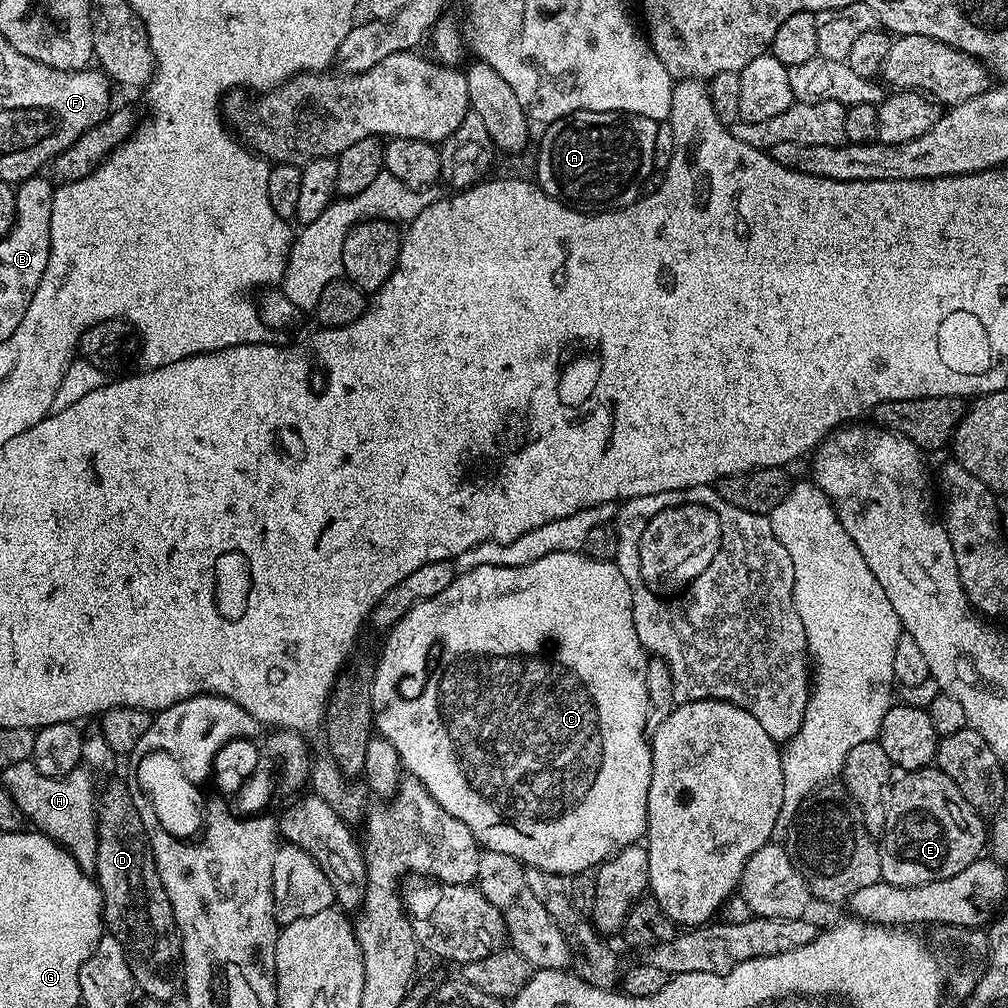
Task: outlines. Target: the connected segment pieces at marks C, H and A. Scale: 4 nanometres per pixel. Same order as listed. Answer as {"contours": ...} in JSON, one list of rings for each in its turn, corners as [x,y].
{"contours":[[[[579,551],[546,554],[546,558],[538,558],[538,562],[526,566],[483,564],[457,574],[446,590],[415,604],[396,625],[387,629],[386,636],[388,641],[372,674],[375,731],[394,746],[403,771],[418,781],[446,814],[466,825],[481,849],[498,850],[510,854],[529,869],[541,868],[544,872],[557,872],[569,878],[595,869],[609,856],[627,844],[637,843],[647,833],[648,791],[652,777],[652,746],[646,735],[649,710],[646,666],[650,656],[644,651],[638,630],[634,630],[630,586],[615,562],[595,560]]],[[[23,760],[3,769],[2,776],[3,787],[7,788],[14,802],[18,802],[18,810],[22,810],[31,827],[43,832],[56,843],[64,845],[74,858],[74,862],[78,862],[78,866],[84,872],[95,873],[98,858],[96,833],[98,796],[95,791],[92,793],[93,773],[81,766],[65,776],[50,778],[39,772],[31,760]]],[[[575,112],[547,125],[536,152],[535,183],[546,194],[580,212],[616,212],[639,200],[648,175],[654,170],[654,138],[657,121],[629,112]]]]}

